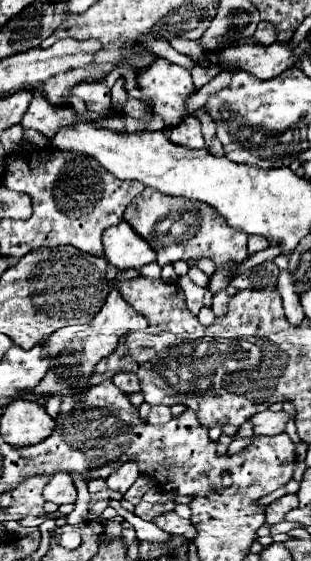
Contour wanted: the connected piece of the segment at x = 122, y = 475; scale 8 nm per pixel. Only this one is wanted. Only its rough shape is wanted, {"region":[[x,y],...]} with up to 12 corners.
{"region":[[127,461],[107,479],[111,491],[127,493],[137,481],[139,467]]}

